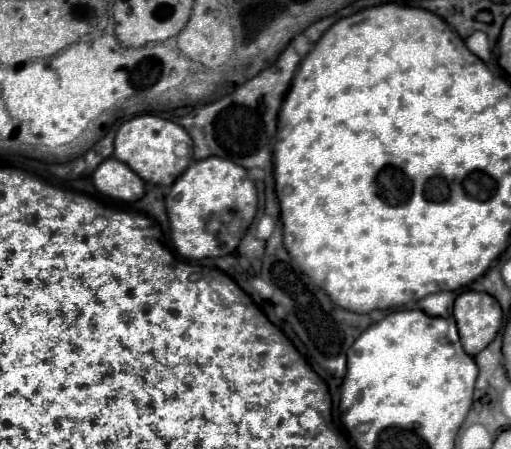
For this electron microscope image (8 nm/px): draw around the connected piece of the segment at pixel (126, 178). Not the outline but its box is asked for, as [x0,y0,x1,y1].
[93,158,145,202]

